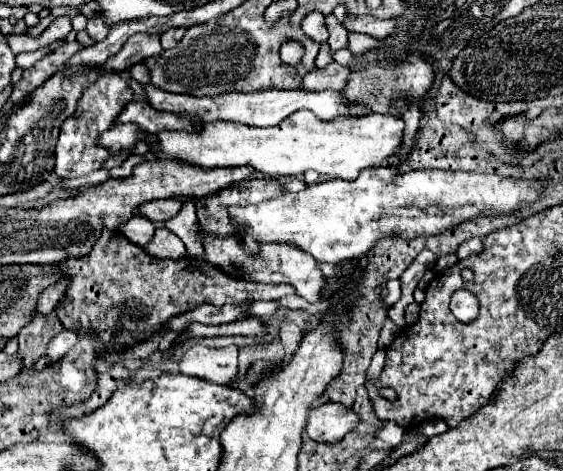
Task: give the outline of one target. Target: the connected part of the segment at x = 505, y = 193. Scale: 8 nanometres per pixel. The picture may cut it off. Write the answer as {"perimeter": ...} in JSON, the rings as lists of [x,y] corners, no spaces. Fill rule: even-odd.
{"perimeter":[[[391,167],[363,169],[355,181],[329,179],[323,183],[309,185],[299,193],[283,193],[281,197],[261,201],[257,205],[247,207],[231,207],[231,219],[237,225],[237,233],[249,255],[259,253],[259,245],[263,243],[287,243],[297,249],[303,249],[317,261],[325,263],[341,263],[351,257],[365,257],[381,239],[391,233],[401,235],[405,239],[413,239],[419,235],[437,235],[447,229],[457,227],[461,221],[481,215],[487,209],[511,211],[523,207],[541,193],[543,183],[529,183],[517,179],[503,179],[497,175],[481,175],[481,173],[463,173],[463,171],[439,171],[439,169],[423,169],[423,171],[407,171],[399,173]]]}

